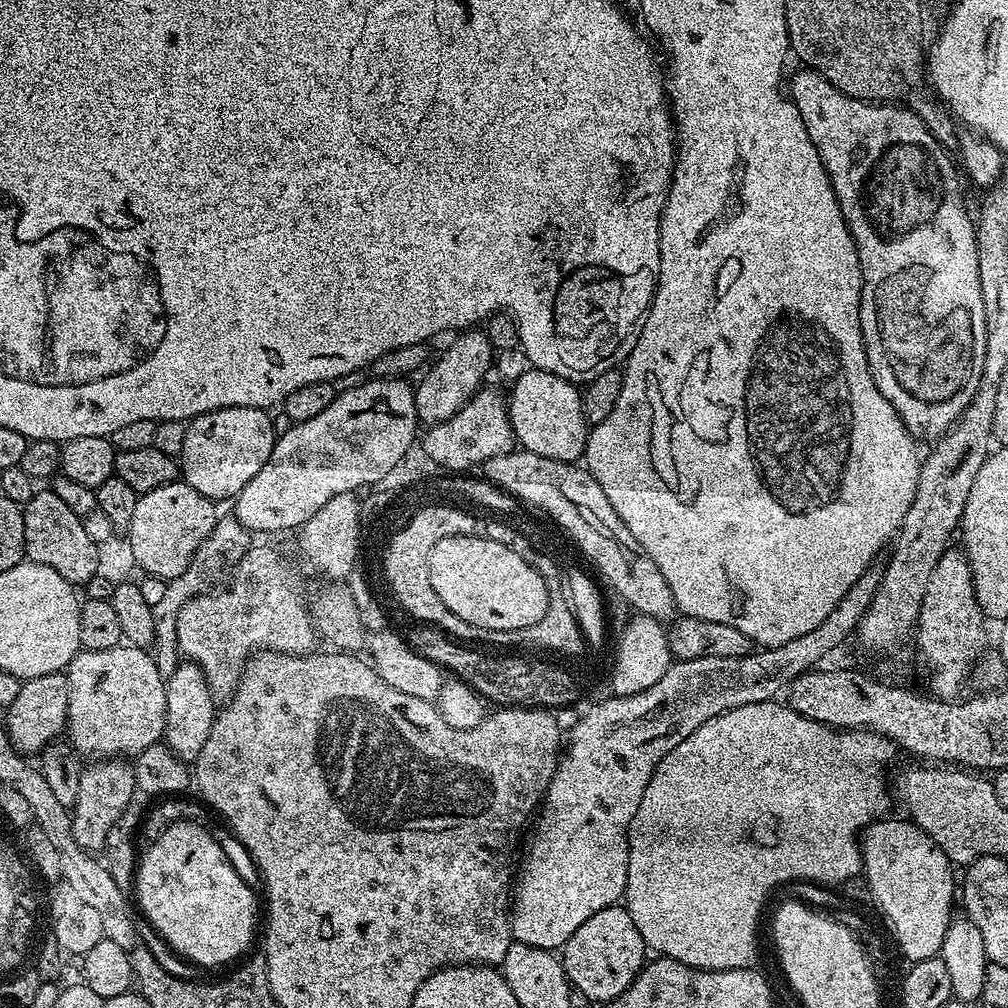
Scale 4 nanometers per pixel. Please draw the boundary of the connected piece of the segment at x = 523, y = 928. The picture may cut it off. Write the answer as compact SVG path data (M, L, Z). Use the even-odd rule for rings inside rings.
M873 562L865 572L860 575L858 582L854 582L854 586L850 586L850 590L846 590L846 594L842 594L842 598L838 602L838 606L834 610L830 610L830 614L826 614L826 618L818 626L814 626L814 630L810 630L811 636L806 636L801 640L796 640L794 644L788 644L788 647L778 646L777 648L764 648L763 650L753 650L746 656L738 658L694 658L693 660L676 660L672 662L666 672L662 674L662 678L655 682L649 689L642 693L630 694L629 696L609 695L609 700L604 700L601 704L596 704L576 725L572 728L572 733L567 733L566 747L563 749L562 755L556 765L556 773L550 782L550 786L544 791L542 807L539 809L538 817L540 821L536 824L536 833L532 836L532 845L528 848L528 853L524 856L524 865L519 865L518 879L514 884L514 895L510 900L510 919L512 921L512 938L515 943L538 946L540 949L550 949L552 951L561 949L565 942L570 938L570 934L574 934L574 930L578 930L578 926L582 926L582 922L586 922L586 918L590 918L590 914L598 914L598 910L606 910L607 908L619 905L624 899L624 891L626 890L626 874L628 873L628 827L632 825L634 814L638 814L638 806L642 802L642 794L646 794L646 786L650 786L650 778L656 773L656 767L666 758L666 754L670 754L670 750L674 750L686 738L690 738L690 734L694 734L694 730L698 730L698 726L702 726L702 722L710 722L710 718L714 718L723 712L734 710L738 706L750 706L758 702L766 702L767 700L775 701L776 695L783 693L788 685L794 682L794 678L798 678L802 668L807 668L808 664L813 660L819 659L823 652L832 648L837 641L847 645L850 637L855 633L856 627L860 625L860 620L866 614L866 610L870 606L870 602L874 602L878 586L884 577L884 564Z

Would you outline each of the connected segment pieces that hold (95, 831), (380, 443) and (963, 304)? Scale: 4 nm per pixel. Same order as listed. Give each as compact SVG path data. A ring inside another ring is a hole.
M100 758L83 769L78 782L76 801L70 805L72 837L79 848L93 854L99 853L107 845L108 835L126 810L126 806L137 791L136 770L124 758Z
M368 378L365 384L356 384L353 388L337 391L336 397L330 402L330 406L326 406L326 410L322 410L322 414L314 414L314 418L309 420L301 420L293 423L290 430L286 430L286 434L277 436L276 445L270 454L270 458L266 458L266 466L262 466L262 470L258 470L258 474L254 474L254 478L250 478L250 482L246 482L246 486L234 498L234 515L236 520L246 529L253 533L257 532L280 532L283 528L299 529L300 525L307 522L310 514L315 514L317 510L326 502L330 502L330 498L334 498L334 494L346 494L347 492L355 493L356 488L364 488L375 486L380 481L387 481L393 468L401 463L404 455L412 448L412 439L416 436L416 428L418 429L418 421L416 419L416 393L413 385L404 378Z
M800 70L800 73L792 80L792 92L790 91L790 99L792 105L798 110L798 114L802 114L802 122L806 122L806 134L810 134L810 142L814 142L814 150L818 150L818 158L822 158L826 174L832 183L832 189L836 195L838 206L842 210L842 218L846 222L846 226L850 230L850 234L854 238L854 246L858 250L858 258L860 259L860 269L862 270L862 298L860 299L860 329L862 330L862 338L864 339L864 349L866 350L866 362L870 366L870 374L874 378L874 386L878 386L878 390L882 394L882 398L886 398L886 402L890 402L894 406L894 410L899 414L900 421L904 423L905 428L912 433L913 437L932 435L932 438L939 437L952 427L952 423L958 419L966 410L966 406L970 406L970 398L974 398L974 394L980 385L982 378L982 366L986 358L986 310L982 310L982 282L978 282L978 254L976 253L976 225L973 217L968 217L968 208L964 205L964 196L960 193L961 173L958 171L958 164L950 153L944 149L930 134L930 130L924 124L924 120L916 112L907 106L897 106L892 102L869 102L867 100L855 100L853 96L847 96L839 92L830 82L826 82L826 78L822 78L822 74L811 70Z

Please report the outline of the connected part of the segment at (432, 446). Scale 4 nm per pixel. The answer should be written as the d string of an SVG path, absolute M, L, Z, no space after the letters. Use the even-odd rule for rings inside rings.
M481 387L473 394L470 402L458 410L458 414L446 418L446 422L431 425L425 431L428 433L424 436L424 452L440 467L438 469L464 474L469 471L467 468L479 469L490 458L513 451L514 437L505 393L488 387Z

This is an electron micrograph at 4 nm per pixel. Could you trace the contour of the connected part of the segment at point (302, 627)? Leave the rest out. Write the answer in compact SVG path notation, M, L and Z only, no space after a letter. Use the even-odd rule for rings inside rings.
M268 544L252 546L232 568L231 578L232 581L228 580L220 588L225 587L221 592L204 591L186 602L177 620L179 655L204 671L212 698L217 702L232 699L250 650L292 653L311 643L311 632L298 599L292 565L280 557L278 549Z

